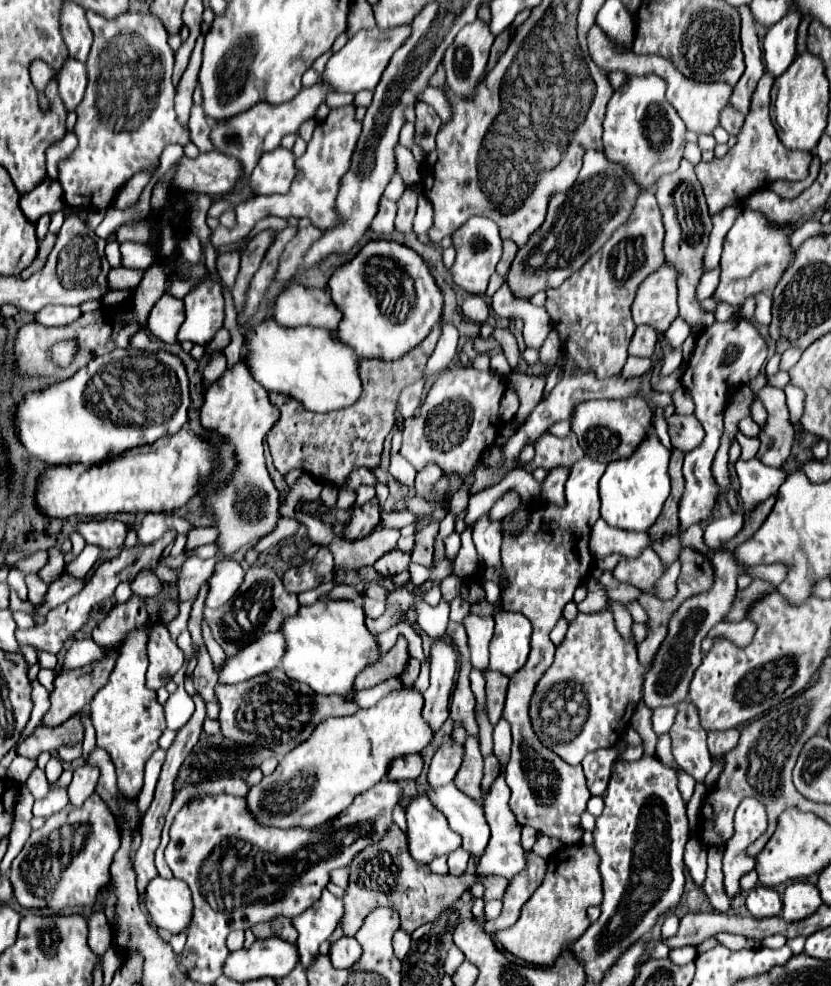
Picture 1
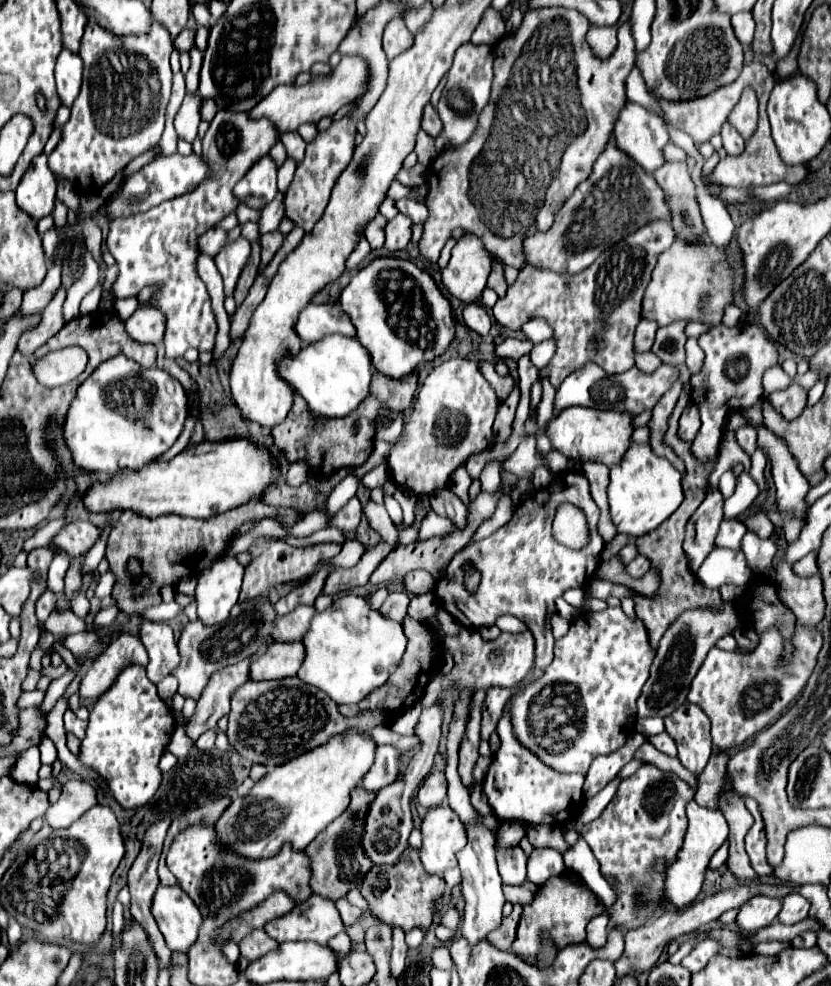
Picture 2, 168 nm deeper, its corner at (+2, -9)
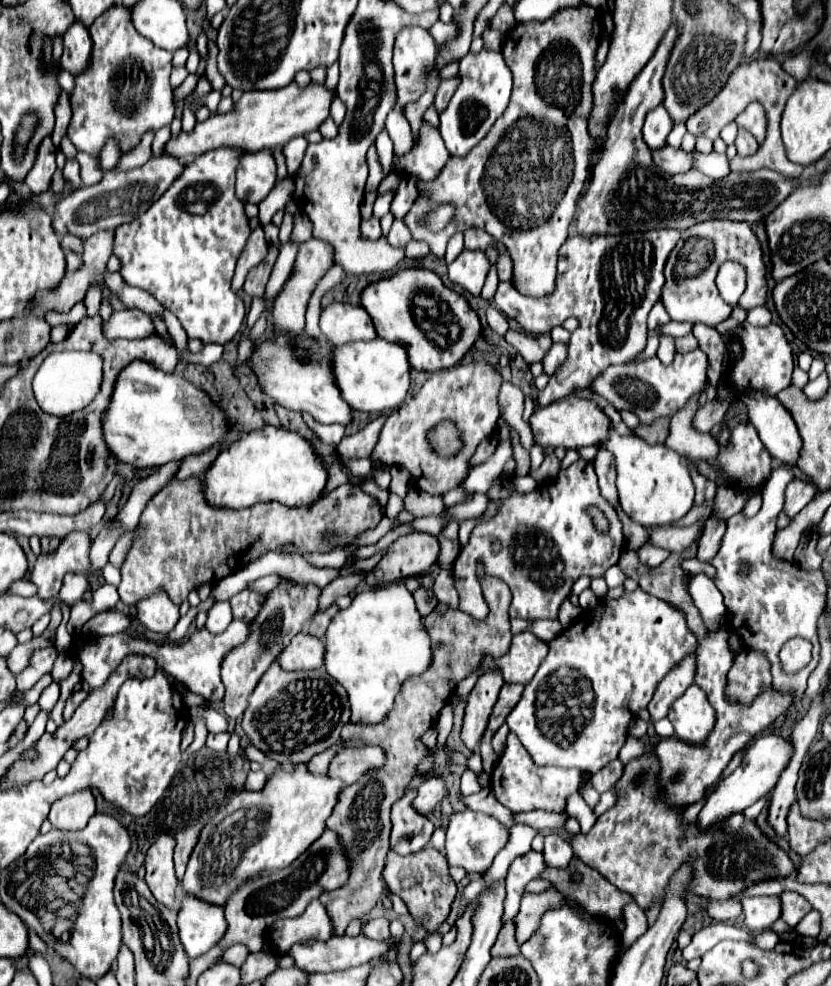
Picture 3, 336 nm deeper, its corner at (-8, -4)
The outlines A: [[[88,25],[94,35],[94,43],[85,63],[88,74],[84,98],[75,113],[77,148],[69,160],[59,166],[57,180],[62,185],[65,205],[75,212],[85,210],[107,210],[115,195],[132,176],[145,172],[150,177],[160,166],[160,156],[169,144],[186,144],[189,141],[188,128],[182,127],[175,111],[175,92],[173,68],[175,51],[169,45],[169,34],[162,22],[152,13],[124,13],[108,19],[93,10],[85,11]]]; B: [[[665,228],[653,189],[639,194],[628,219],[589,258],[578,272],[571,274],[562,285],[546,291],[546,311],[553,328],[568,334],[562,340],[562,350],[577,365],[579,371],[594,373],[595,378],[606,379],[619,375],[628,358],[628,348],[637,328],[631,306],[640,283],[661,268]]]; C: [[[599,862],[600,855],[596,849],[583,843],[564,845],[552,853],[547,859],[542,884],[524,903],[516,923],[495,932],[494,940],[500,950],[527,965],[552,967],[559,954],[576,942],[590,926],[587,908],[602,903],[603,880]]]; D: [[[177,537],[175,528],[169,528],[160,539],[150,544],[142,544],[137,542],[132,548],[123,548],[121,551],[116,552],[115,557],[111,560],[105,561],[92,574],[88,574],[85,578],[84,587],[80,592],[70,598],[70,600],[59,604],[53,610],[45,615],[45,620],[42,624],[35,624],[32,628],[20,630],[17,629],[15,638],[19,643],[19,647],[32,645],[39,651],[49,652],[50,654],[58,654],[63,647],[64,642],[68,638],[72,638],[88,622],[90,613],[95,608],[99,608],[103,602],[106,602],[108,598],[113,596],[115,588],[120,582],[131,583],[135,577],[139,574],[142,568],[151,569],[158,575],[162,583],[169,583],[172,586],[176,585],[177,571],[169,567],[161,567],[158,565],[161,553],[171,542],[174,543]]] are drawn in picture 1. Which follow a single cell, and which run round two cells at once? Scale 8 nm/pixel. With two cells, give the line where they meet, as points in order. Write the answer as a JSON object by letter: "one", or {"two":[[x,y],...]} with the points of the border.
{"A":"one","B":"one","C":"one","D":"one"}

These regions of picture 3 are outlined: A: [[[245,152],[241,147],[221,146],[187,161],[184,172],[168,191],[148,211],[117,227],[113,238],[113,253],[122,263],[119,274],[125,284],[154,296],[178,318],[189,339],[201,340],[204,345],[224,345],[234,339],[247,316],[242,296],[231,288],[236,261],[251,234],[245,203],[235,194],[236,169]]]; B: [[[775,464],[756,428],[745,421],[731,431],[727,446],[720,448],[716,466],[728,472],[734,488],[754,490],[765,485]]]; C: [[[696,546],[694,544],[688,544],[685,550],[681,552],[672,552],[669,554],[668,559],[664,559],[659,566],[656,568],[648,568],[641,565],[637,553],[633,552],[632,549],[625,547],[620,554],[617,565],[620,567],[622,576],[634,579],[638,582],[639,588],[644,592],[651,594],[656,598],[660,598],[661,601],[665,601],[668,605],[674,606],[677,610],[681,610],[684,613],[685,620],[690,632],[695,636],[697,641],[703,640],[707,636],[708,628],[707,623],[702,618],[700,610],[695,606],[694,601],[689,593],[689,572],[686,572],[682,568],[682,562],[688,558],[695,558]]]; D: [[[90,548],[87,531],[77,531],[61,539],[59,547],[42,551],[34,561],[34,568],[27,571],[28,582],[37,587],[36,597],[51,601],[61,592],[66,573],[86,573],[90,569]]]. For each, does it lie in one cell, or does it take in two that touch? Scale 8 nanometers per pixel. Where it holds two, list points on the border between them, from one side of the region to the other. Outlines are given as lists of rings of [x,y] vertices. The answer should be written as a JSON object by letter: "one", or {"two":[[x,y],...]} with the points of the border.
{"A":"one","B":"one","C":"one","D":"one"}

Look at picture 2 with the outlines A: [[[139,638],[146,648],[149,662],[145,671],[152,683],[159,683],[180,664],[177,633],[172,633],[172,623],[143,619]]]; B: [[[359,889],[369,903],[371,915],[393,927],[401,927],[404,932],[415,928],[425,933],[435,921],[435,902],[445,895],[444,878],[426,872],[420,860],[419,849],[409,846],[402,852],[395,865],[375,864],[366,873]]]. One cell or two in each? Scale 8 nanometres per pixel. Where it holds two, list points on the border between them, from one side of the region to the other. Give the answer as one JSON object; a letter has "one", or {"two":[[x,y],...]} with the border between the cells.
{"A":"one","B":"one"}

